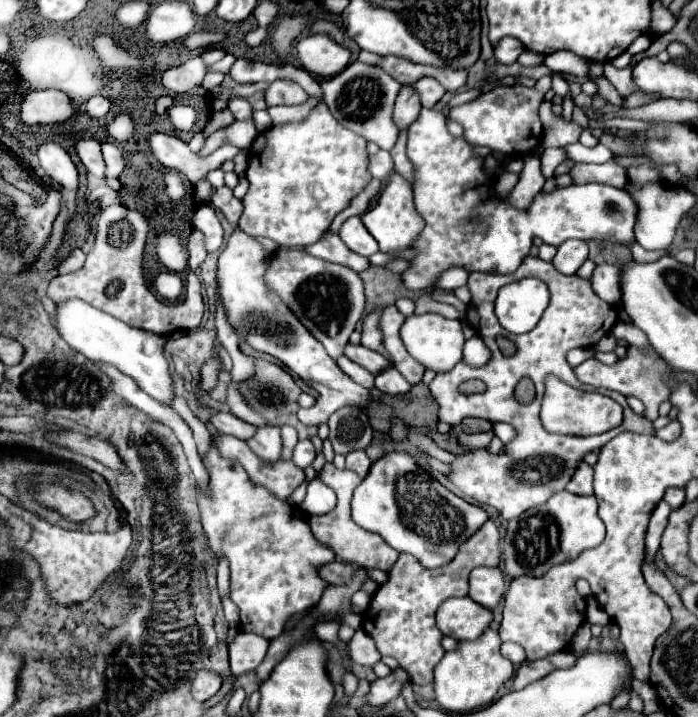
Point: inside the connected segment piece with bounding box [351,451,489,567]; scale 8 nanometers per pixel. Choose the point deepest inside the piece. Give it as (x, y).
(414, 514)

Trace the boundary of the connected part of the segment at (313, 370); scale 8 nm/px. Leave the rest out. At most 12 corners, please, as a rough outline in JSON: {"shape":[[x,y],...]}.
{"shape":[[241,229],[217,263],[229,325],[319,393],[305,425],[345,405],[359,387],[267,287],[271,255]]}

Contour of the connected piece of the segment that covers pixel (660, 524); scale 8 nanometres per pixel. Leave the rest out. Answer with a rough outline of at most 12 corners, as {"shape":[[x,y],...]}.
{"shape":[[661,501],[647,531],[647,557],[655,561],[671,507]]}

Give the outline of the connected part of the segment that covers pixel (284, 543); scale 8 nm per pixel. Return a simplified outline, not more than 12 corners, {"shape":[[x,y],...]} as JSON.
{"shape":[[213,441],[195,487],[243,631],[275,639],[335,561]]}

